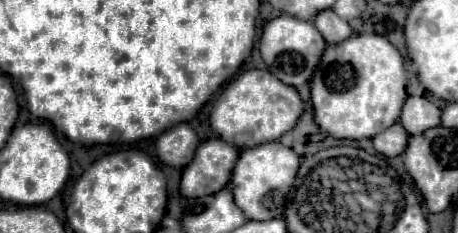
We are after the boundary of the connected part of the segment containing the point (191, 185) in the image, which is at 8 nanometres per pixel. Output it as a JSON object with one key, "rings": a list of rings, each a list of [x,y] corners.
{"rings":[[[209,139],[201,143],[193,161],[183,169],[181,195],[205,197],[221,191],[231,177],[237,157],[237,147],[225,143],[223,139]]]}

